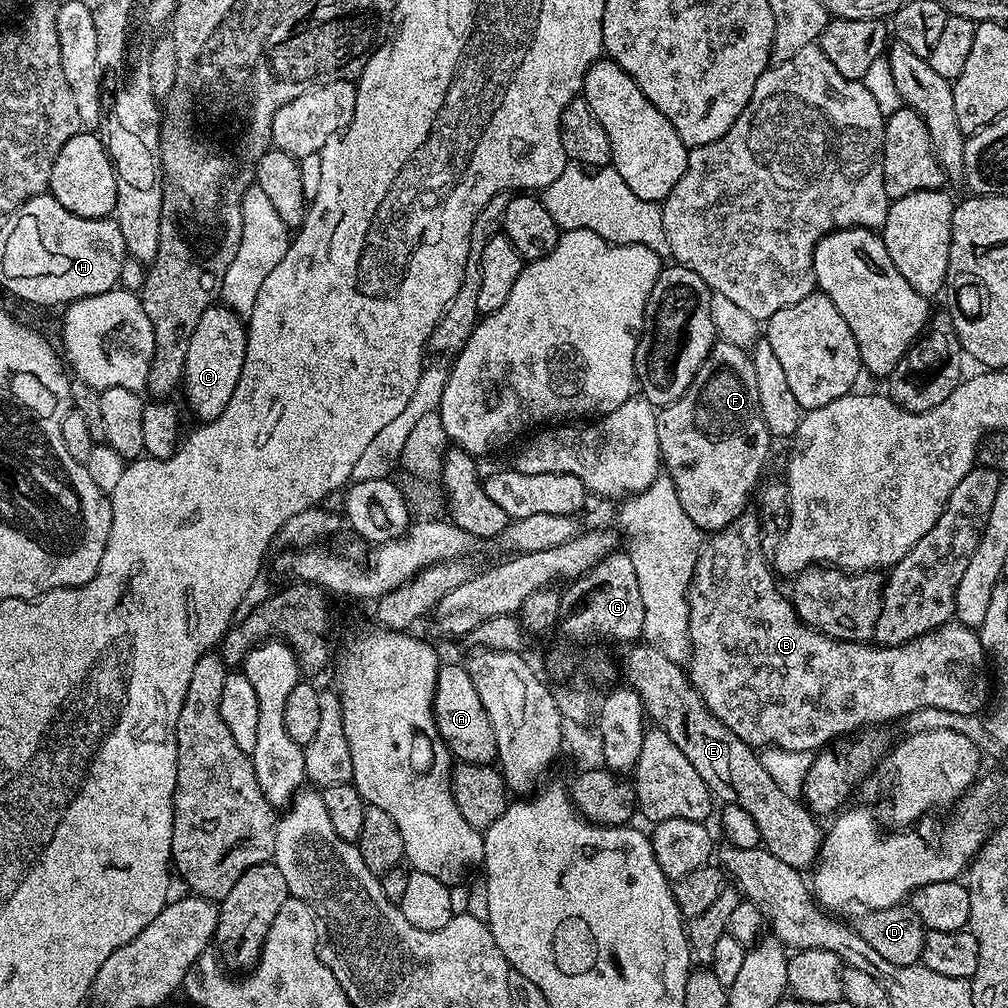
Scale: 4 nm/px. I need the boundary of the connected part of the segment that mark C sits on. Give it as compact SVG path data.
M217 302L198 318L194 334L190 334L190 347L186 350L182 392L188 395L188 404L197 421L211 422L226 410L234 386L238 386L238 374L242 374L242 362L246 362L248 329L239 314L223 303Z

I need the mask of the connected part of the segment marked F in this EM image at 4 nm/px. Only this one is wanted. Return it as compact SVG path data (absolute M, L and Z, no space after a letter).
M723 342L713 344L712 349L708 351L708 357L702 362L698 374L692 379L690 386L682 394L682 398L678 398L672 404L663 405L656 413L656 421L658 422L658 446L663 469L674 482L674 490L678 490L678 502L682 502L682 510L688 515L690 522L694 522L694 526L698 526L700 531L705 534L715 534L743 516L761 483L760 475L764 472L768 451L771 450L772 443L774 443L774 437L766 426L766 418L762 418L762 406L758 406L758 378L754 374L754 362L751 355L738 346L730 346Z

